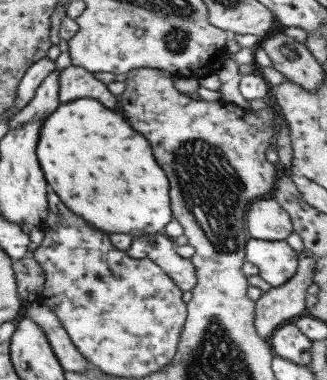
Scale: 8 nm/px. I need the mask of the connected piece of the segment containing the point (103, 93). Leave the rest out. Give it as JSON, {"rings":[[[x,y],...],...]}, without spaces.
{"rings":[[[71,64],[58,73],[57,99],[64,103],[79,98],[94,98],[106,108],[114,108],[116,104],[107,85],[94,78],[91,72]]]}

